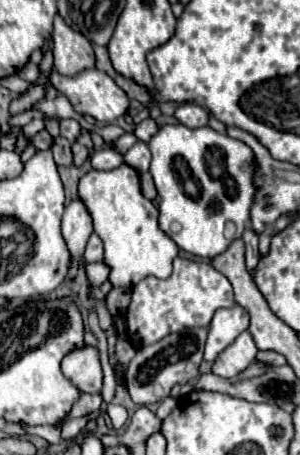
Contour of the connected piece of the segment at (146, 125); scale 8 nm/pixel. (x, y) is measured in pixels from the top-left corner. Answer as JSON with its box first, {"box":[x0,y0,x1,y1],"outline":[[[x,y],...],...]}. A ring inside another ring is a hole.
{"box":[135,117,157,143],"outline":[[[151,117],[143,119],[143,121],[135,127],[135,137],[137,137],[139,141],[145,141],[145,143],[149,143],[149,139],[151,139],[155,133],[157,133],[157,123],[155,123]]]}

